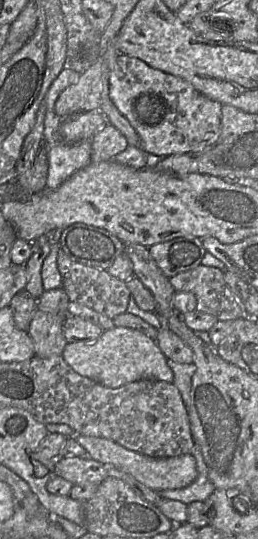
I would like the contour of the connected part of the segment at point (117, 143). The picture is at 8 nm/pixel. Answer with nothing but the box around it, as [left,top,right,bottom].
[91,124,128,162]

